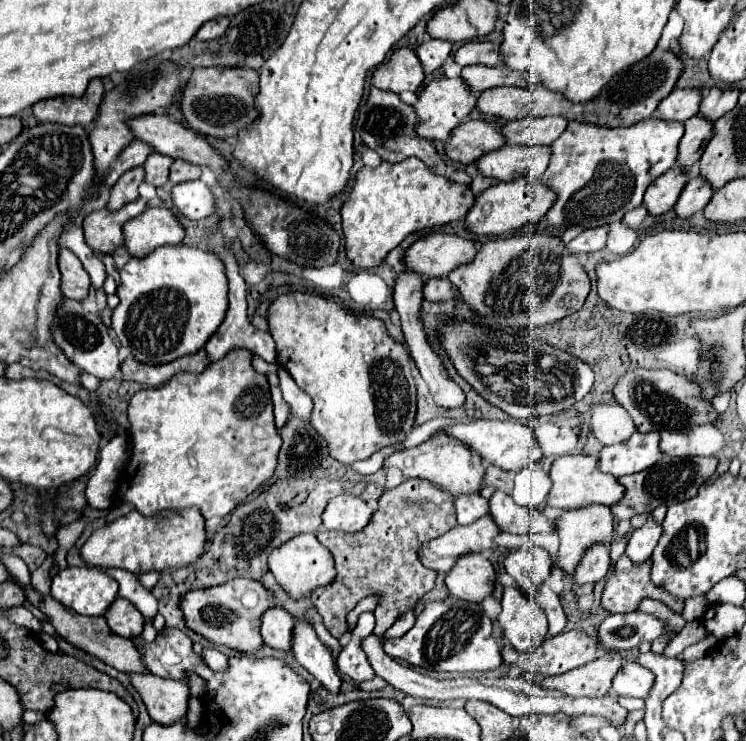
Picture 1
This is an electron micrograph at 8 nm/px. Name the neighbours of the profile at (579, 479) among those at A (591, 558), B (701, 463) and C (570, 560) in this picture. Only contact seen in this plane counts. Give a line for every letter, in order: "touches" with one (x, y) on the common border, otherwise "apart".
A: apart
B: touches (623, 494)
C: touches (592, 505)

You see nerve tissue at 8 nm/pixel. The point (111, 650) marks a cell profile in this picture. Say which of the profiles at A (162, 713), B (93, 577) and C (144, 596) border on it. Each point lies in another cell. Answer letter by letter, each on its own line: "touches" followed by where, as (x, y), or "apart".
A: touches (137, 673)
B: touches (73, 609)
C: apart

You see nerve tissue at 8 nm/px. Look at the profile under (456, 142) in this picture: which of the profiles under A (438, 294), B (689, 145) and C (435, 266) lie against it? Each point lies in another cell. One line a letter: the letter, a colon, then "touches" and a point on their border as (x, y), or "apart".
A: apart
B: apart
C: apart

